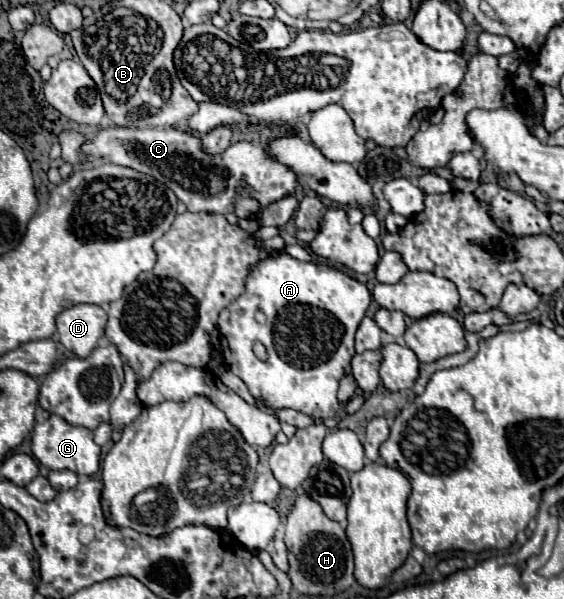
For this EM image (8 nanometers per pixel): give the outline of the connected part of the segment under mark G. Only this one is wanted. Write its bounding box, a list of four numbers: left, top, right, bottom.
[30,414,102,476]

